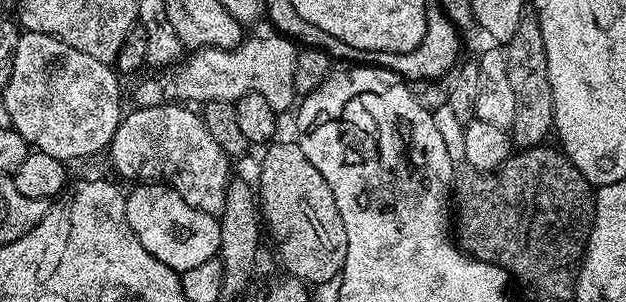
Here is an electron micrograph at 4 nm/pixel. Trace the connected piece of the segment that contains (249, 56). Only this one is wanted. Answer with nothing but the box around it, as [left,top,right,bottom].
[132,34,297,114]

